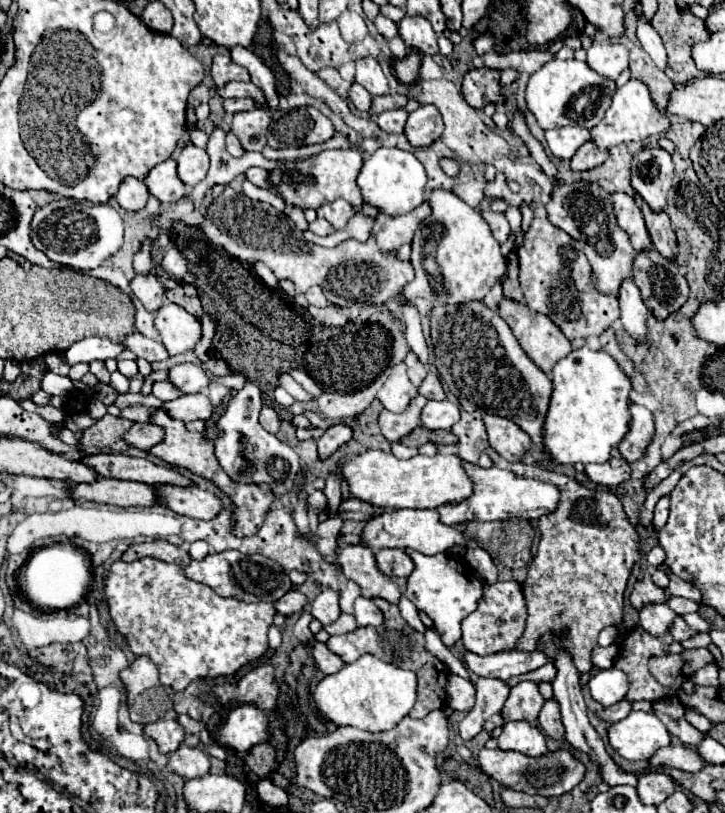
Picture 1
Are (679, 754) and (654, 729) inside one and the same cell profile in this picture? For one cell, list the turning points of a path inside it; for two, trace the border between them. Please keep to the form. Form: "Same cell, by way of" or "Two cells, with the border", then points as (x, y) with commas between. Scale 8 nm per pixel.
Two cells, with the border (647, 762), (648, 758), (651, 757), (651, 755), (655, 753), (657, 749), (660, 749), (661, 747), (668, 747), (670, 744), (674, 742)

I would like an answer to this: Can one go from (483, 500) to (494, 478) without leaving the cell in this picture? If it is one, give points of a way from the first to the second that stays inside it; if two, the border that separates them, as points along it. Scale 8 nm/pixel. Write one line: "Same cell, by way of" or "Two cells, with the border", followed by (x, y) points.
Same cell, by way of (487, 489)

